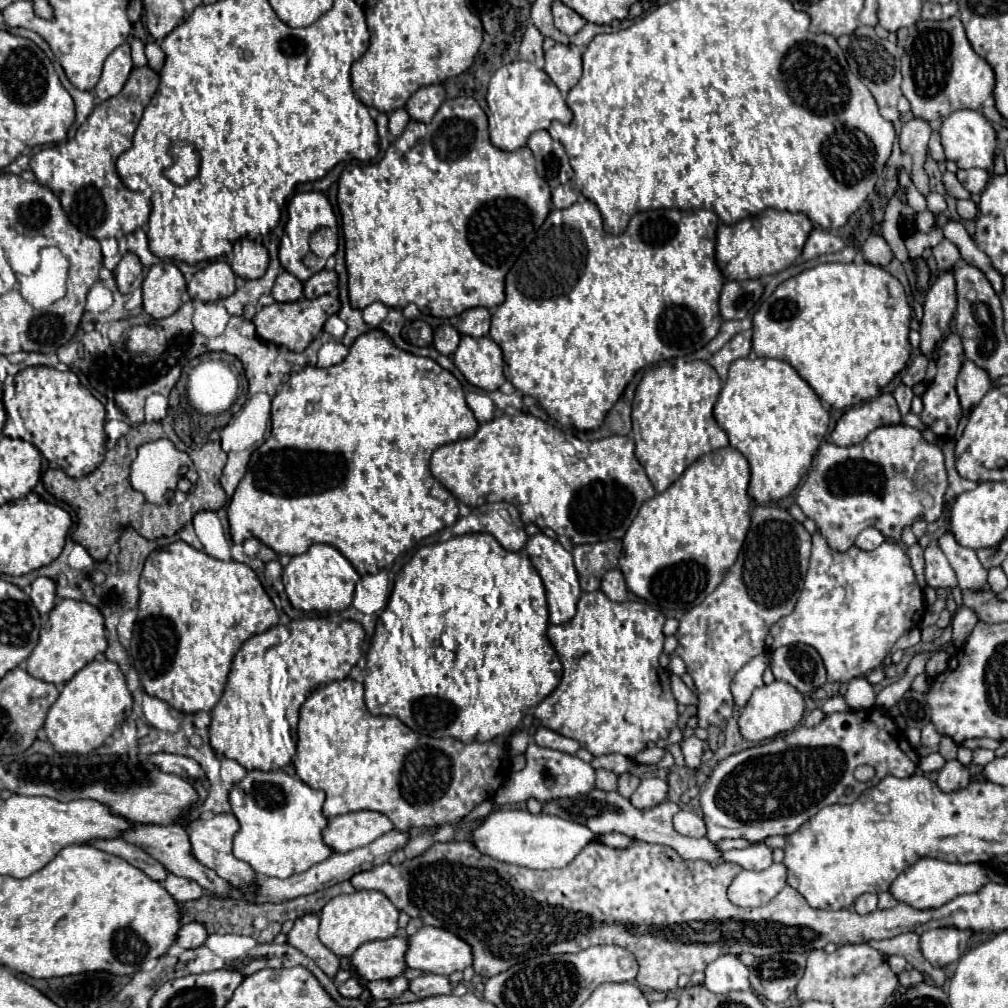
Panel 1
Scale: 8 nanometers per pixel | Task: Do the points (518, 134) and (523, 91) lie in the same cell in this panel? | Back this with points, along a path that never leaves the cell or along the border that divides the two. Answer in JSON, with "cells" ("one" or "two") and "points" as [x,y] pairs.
{"cells":"one","points":[[533,112]]}

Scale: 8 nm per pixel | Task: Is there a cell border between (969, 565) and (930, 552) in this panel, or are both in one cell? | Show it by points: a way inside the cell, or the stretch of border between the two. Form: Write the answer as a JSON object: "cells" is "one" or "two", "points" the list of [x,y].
{"cells":"two","points":[[935,542],[939,544],[940,549],[946,555],[946,559],[950,562],[958,578],[958,587],[963,592]]}

